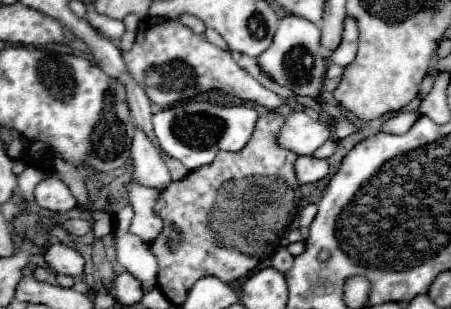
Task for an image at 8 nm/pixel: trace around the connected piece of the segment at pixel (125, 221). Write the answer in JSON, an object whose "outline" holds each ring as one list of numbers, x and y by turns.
{"outline":[[131,205,123,207,119,215,115,215,115,249,119,265,141,281,143,291,151,291,155,287,157,277,157,259,149,251,149,245,143,243,137,235,129,233,129,225,133,219]]}

